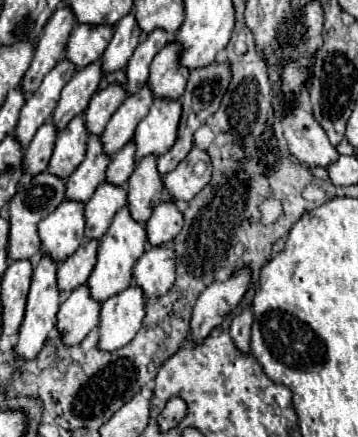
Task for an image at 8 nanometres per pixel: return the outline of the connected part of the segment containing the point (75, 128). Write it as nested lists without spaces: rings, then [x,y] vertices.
[[[85,114],[75,116],[69,122],[69,128],[65,128],[65,132],[57,134],[55,150],[49,160],[47,170],[51,174],[67,178],[83,162],[87,138],[89,138],[89,132],[85,128]]]

